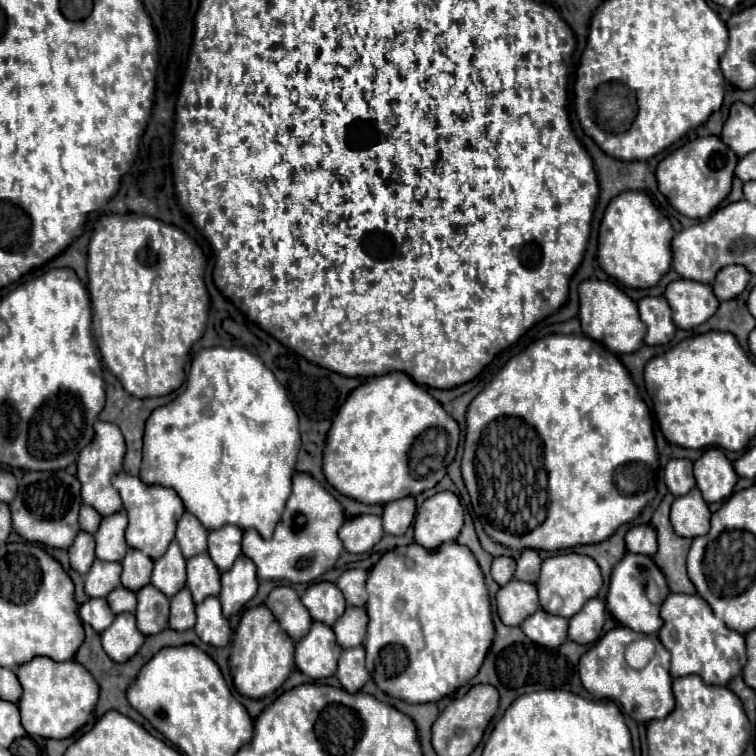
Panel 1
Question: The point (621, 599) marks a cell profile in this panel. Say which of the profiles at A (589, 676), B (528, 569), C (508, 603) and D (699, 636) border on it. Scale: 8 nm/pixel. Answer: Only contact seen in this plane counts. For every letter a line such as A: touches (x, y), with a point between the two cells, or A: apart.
A: touches (636, 631)
B: apart
C: apart
D: touches (660, 613)

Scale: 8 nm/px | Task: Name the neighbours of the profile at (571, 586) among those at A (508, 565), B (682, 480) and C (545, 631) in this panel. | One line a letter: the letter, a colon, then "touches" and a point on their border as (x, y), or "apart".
A: apart
B: apart
C: touches (554, 613)

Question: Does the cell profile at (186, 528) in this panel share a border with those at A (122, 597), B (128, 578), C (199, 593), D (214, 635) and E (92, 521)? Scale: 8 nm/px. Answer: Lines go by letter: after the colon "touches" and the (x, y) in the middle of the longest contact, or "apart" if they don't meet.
A: apart
B: apart
C: touches (196, 553)
D: apart
E: apart

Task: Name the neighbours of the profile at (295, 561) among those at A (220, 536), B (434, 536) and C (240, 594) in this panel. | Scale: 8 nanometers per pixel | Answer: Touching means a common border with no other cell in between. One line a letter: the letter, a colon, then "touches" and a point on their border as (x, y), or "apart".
A: touches (241, 541)
B: apart
C: touches (254, 563)

